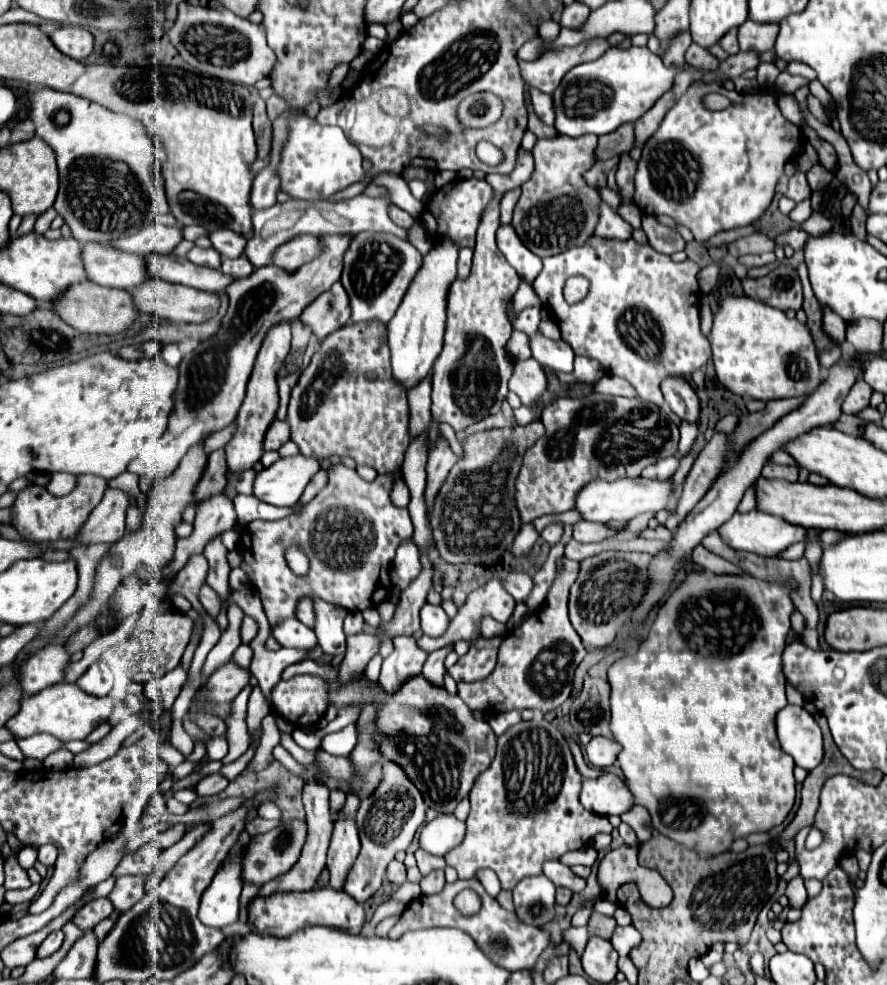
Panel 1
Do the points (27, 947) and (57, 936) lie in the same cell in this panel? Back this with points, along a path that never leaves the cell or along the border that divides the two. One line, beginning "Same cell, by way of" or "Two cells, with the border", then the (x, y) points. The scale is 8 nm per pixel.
Two cells, with the border (36, 958), (37, 949), (39, 948), (39, 945), (41, 945), (41, 943), (49, 936), (49, 933), (52, 933), (56, 930), (61, 930)

